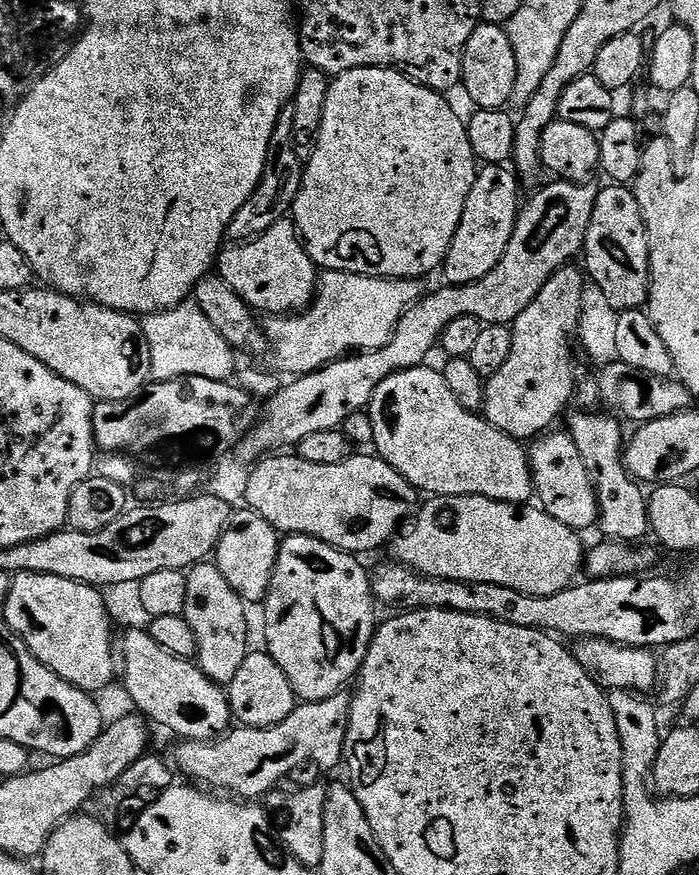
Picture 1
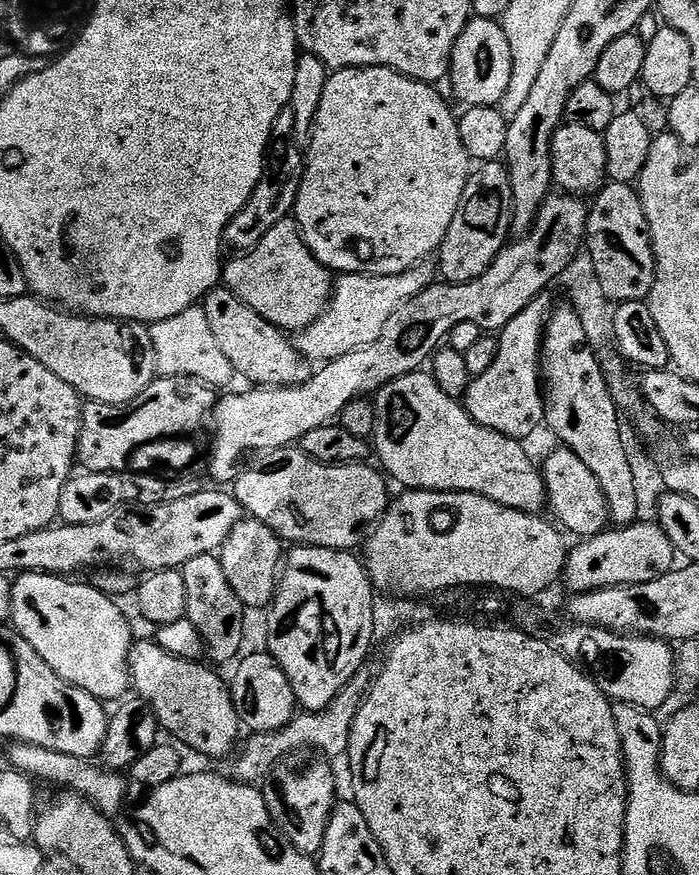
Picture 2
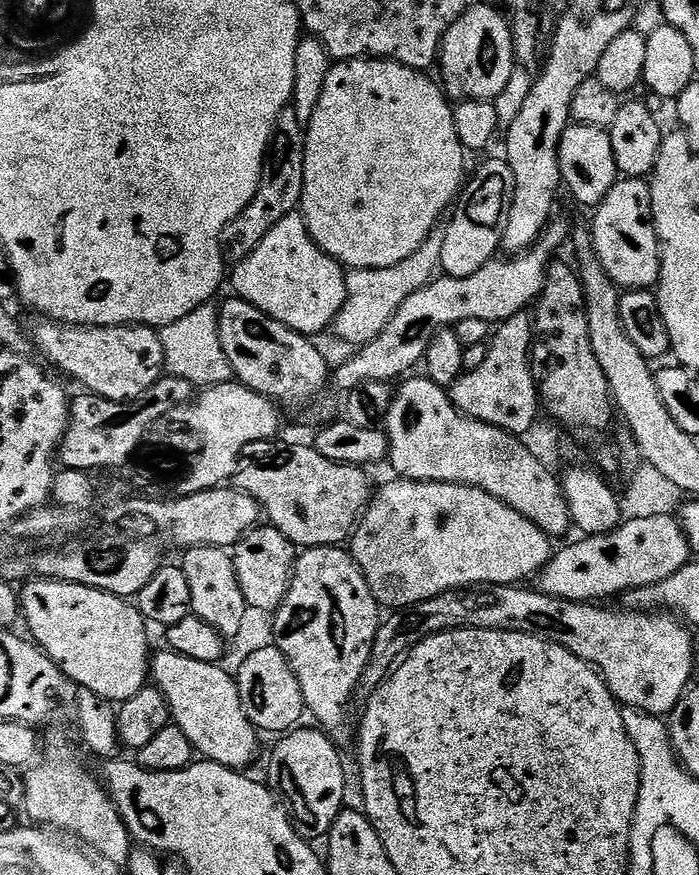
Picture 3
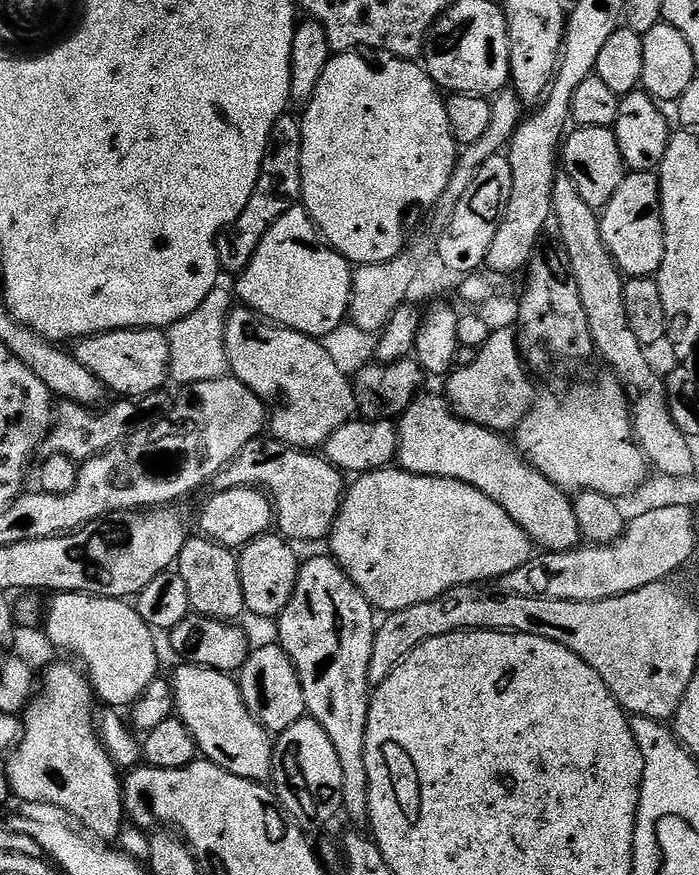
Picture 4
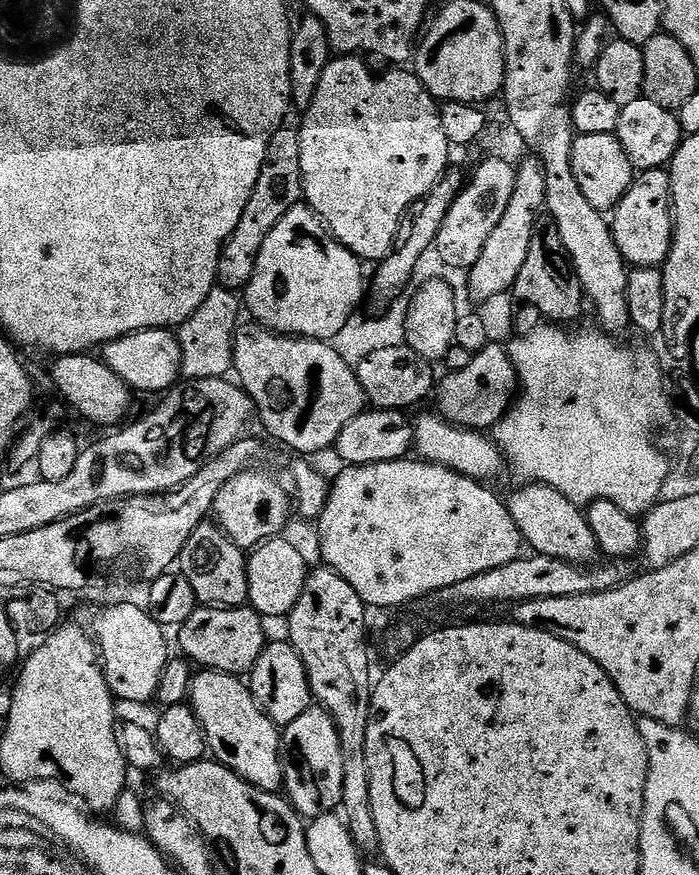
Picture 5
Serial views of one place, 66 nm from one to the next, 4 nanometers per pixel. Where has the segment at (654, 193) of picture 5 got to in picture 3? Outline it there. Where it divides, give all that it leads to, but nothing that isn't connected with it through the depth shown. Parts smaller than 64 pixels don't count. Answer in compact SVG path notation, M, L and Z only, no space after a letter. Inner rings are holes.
M620 178L617 179L615 186L610 190L610 194L606 194L606 198L602 198L602 202L595 205L592 216L592 224L590 223L590 231L592 233L592 249L596 251L598 262L602 266L604 273L611 278L612 283L621 290L652 290L655 289L660 279L660 243L658 242L658 234L656 227L652 221L652 199L650 198L650 183L644 178Z

